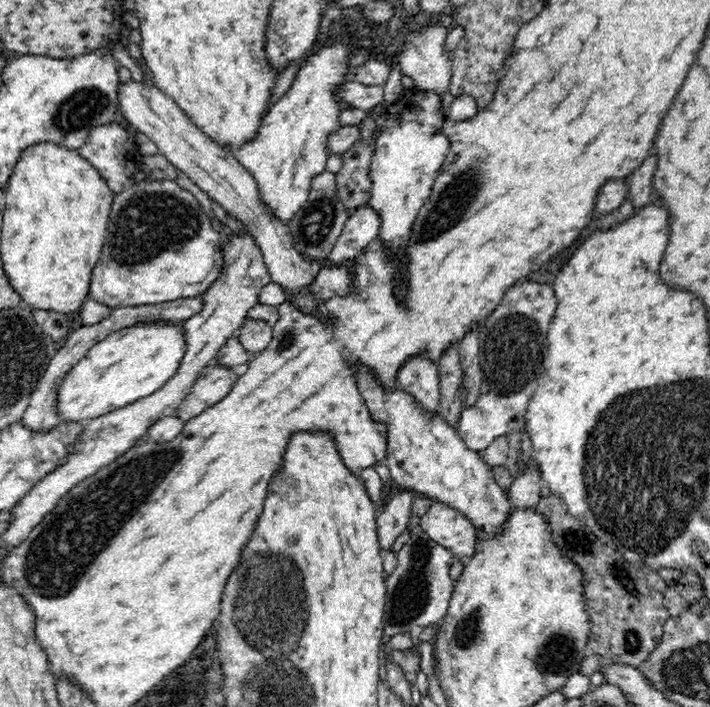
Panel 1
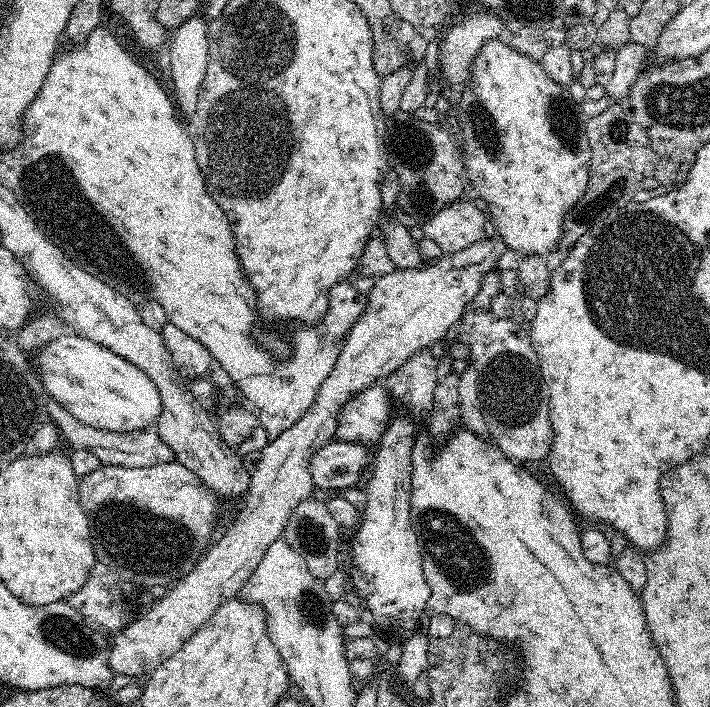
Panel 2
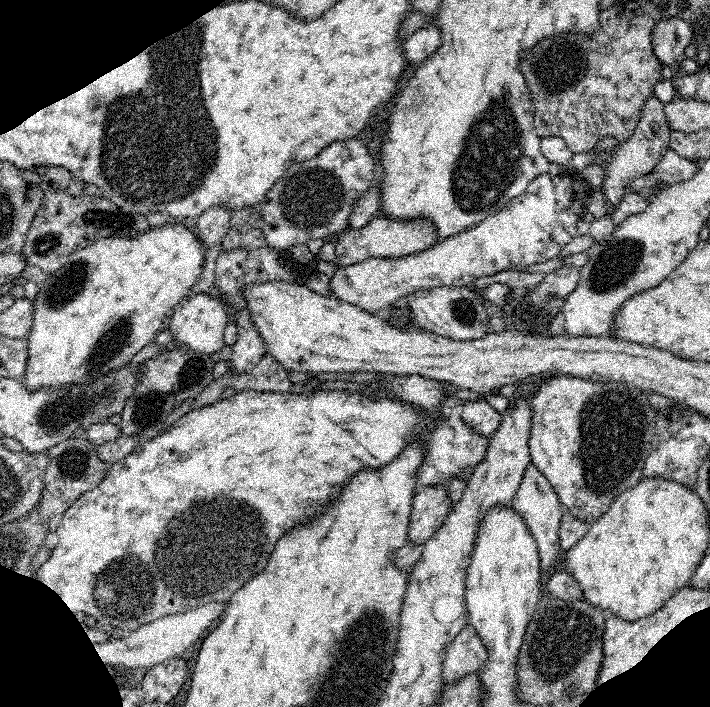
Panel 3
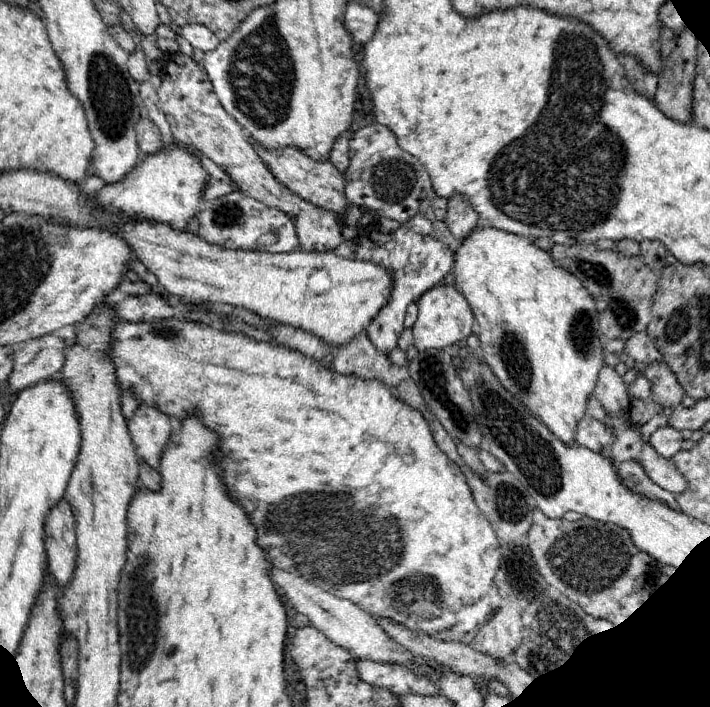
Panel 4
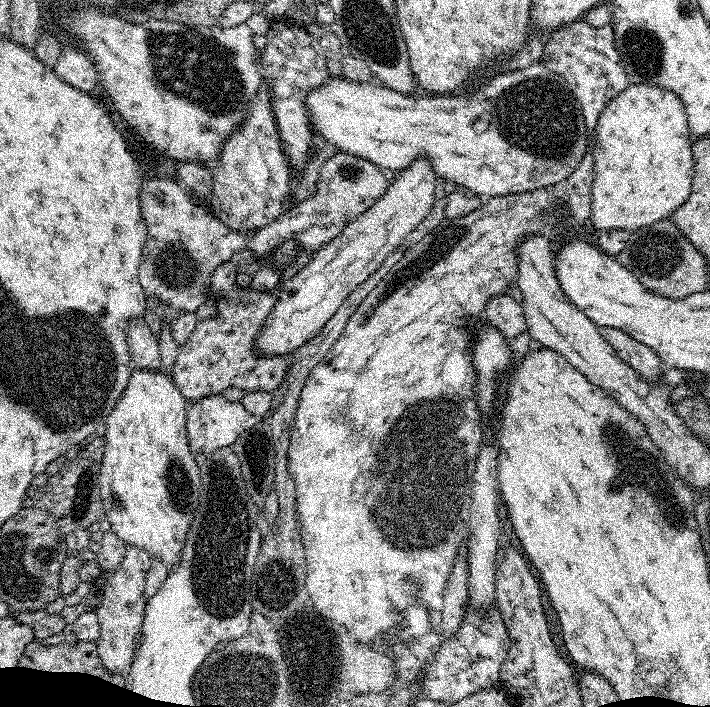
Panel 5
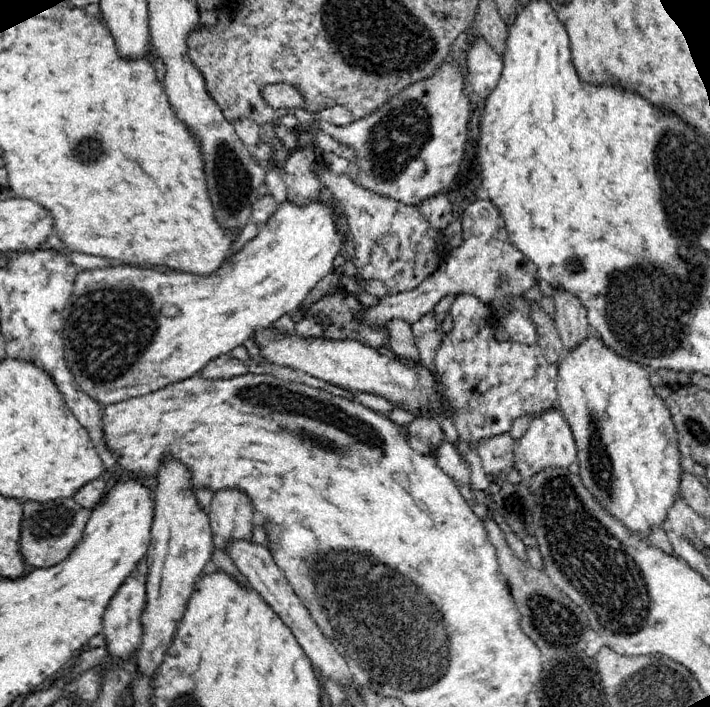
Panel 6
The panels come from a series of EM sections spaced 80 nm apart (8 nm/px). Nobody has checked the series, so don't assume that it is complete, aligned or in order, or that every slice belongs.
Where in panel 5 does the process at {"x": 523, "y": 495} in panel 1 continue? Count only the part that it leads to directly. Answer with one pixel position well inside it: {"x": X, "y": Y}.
{"x": 142, "y": 349}

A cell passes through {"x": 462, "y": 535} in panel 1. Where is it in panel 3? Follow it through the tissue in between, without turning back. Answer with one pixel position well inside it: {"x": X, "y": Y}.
{"x": 200, "y": 323}

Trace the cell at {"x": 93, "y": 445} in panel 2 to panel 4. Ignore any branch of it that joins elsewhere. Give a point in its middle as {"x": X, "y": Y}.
{"x": 38, "y": 361}

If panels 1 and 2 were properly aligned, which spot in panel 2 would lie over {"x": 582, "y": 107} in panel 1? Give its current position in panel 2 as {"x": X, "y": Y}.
{"x": 561, "y": 627}

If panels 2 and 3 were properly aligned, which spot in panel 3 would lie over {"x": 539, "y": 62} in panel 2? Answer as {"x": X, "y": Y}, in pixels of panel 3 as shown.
{"x": 17, "y": 345}

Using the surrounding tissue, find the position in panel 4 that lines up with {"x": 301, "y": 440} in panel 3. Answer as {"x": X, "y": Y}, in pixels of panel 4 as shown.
{"x": 300, "y": 429}

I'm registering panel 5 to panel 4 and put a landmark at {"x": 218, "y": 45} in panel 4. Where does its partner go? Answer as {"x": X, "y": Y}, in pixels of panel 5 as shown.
{"x": 223, "y": 22}

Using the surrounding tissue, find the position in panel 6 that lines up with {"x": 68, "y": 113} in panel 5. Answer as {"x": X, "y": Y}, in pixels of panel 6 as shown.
{"x": 514, "y": 110}

